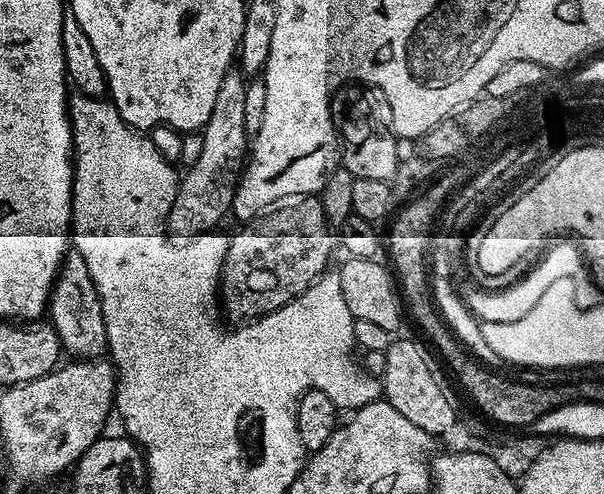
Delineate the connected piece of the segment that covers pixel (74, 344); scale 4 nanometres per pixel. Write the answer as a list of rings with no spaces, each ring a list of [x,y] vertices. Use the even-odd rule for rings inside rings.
[[[75,250],[65,256],[60,272],[56,275],[56,285],[52,287],[52,299],[48,301],[47,319],[52,329],[58,334],[61,349],[68,352],[69,357],[80,362],[101,359],[108,352],[106,338],[106,318],[102,318],[102,302],[98,298],[98,290],[94,286],[94,278],[90,278],[90,270],[86,270],[86,262],[82,254]]]

